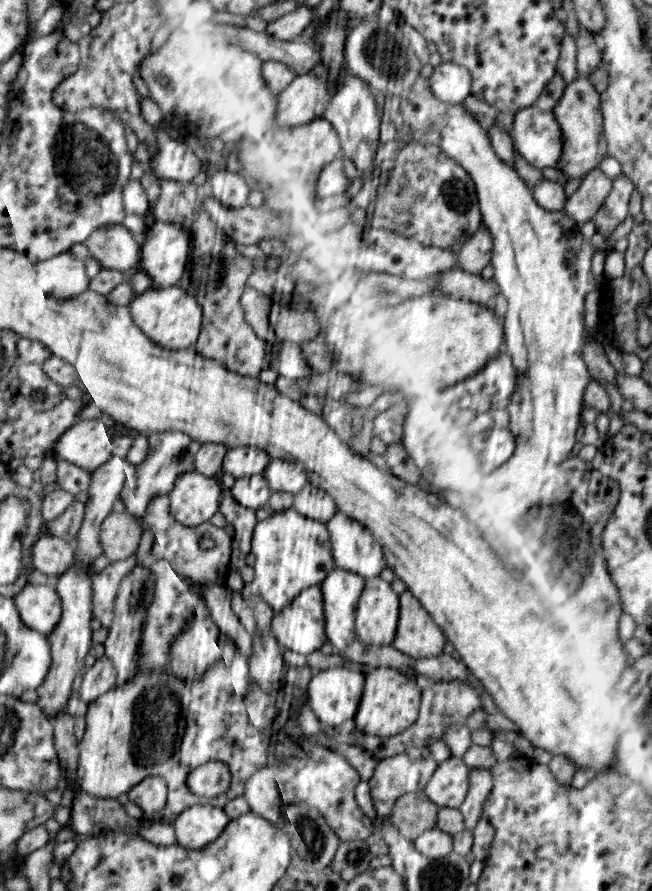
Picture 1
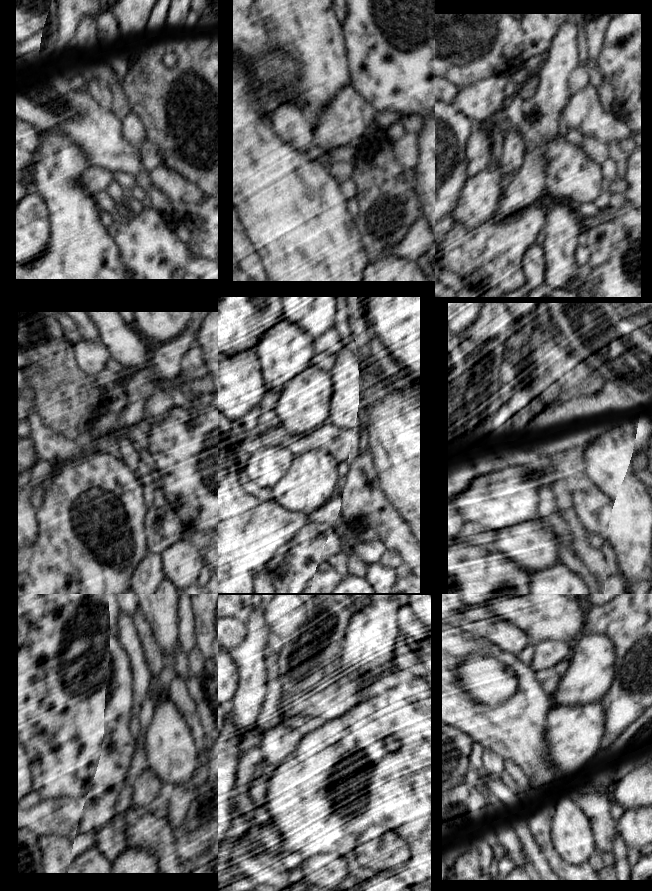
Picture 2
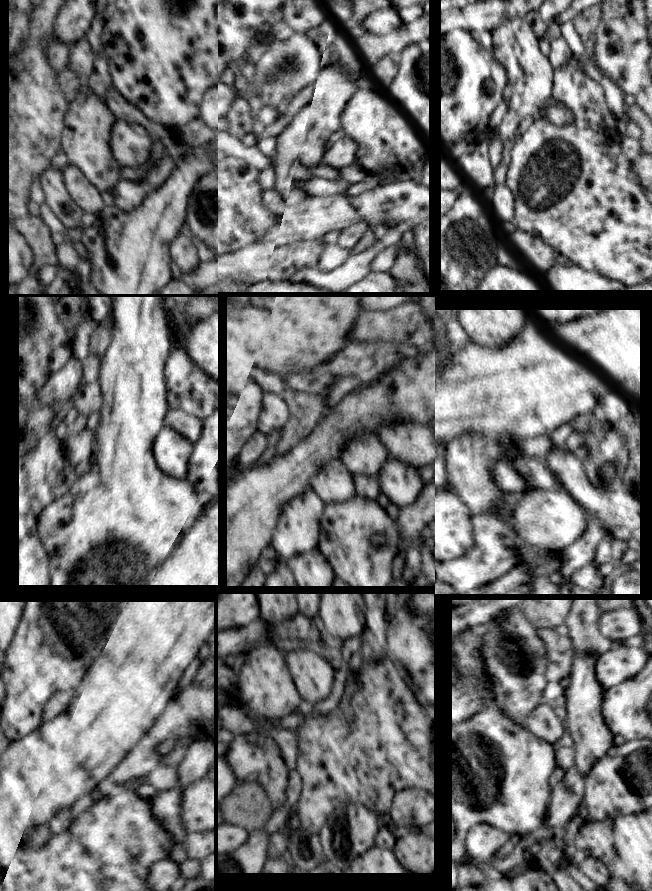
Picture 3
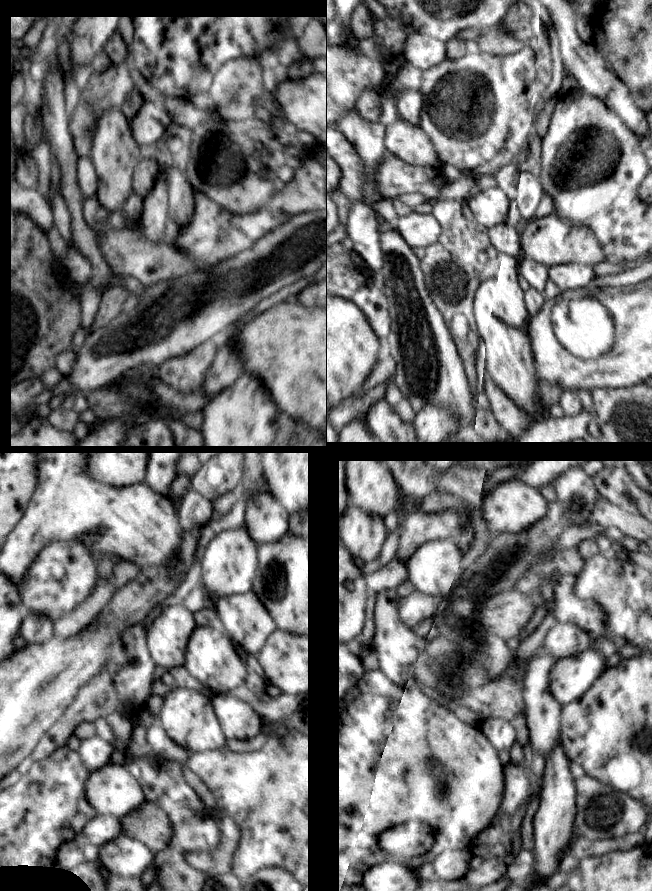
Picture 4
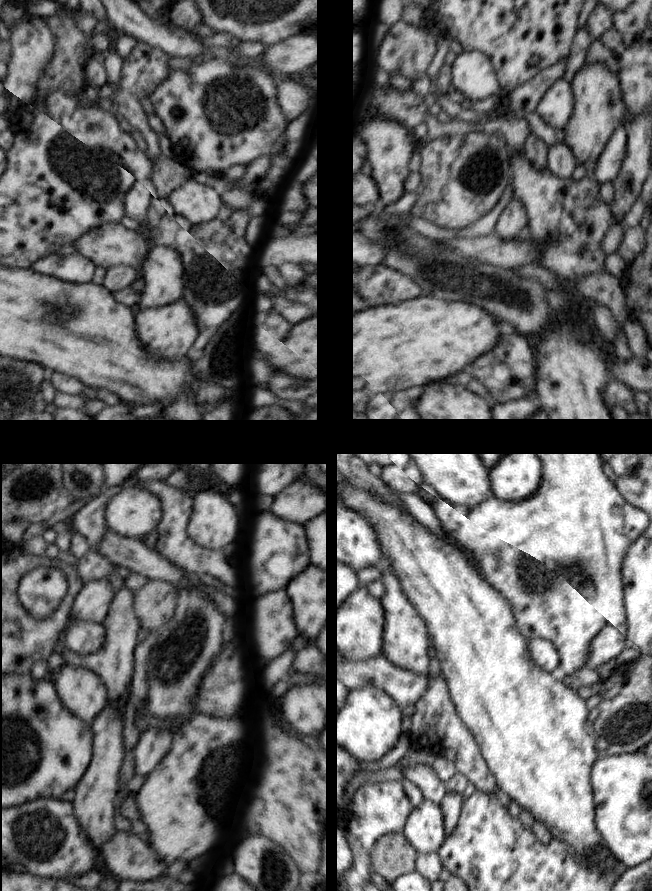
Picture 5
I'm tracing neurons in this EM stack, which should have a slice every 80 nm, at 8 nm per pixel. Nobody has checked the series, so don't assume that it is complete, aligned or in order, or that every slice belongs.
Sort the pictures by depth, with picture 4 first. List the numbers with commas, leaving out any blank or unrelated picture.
4, 2, 5, 3, 1

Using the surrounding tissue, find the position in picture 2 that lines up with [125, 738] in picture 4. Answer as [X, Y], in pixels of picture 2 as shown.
[350, 550]

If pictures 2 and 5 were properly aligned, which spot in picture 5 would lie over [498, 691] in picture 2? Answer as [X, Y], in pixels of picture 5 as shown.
[69, 317]

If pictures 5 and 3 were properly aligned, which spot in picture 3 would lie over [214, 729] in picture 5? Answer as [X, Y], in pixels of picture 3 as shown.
[487, 718]

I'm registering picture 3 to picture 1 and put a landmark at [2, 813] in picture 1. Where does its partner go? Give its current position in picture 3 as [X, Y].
[627, 847]

